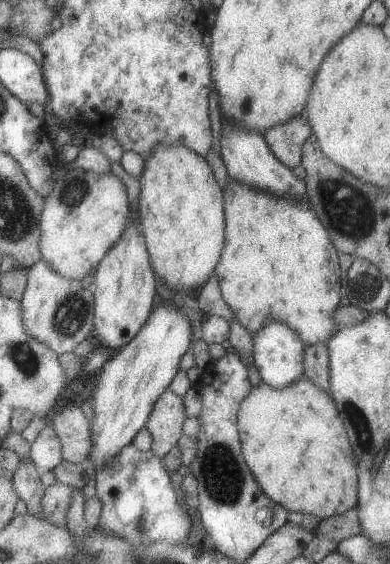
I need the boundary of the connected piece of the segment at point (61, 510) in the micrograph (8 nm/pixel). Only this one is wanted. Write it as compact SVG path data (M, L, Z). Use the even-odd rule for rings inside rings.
M62 482L46 487L44 497L42 497L42 507L44 509L44 518L52 525L64 525L67 527L66 515L72 503L73 487Z

